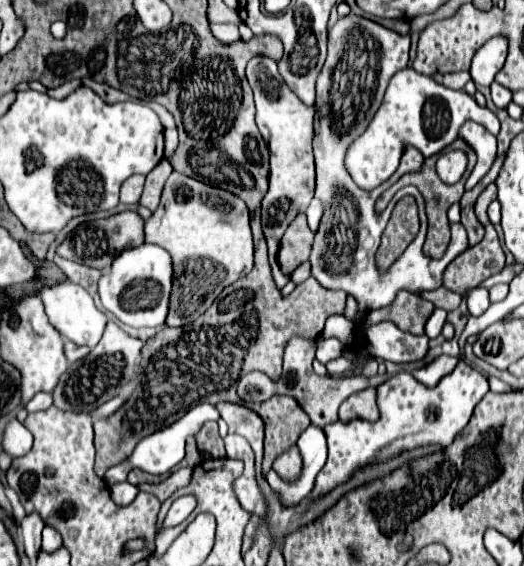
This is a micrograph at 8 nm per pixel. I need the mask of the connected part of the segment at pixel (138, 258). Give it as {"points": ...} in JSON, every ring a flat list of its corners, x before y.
{"points":[[139,245,115,257,109,271,99,279,101,303,129,327,163,327,171,299,171,255,159,245]]}

